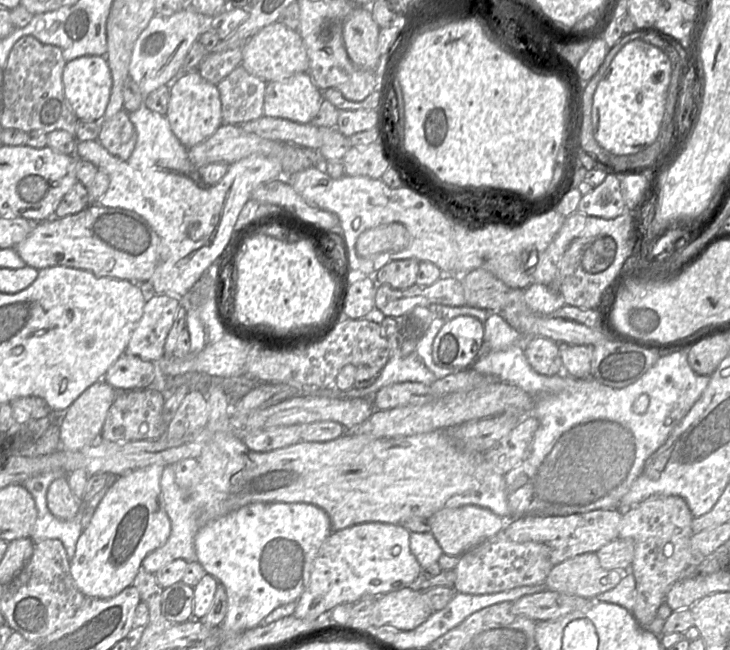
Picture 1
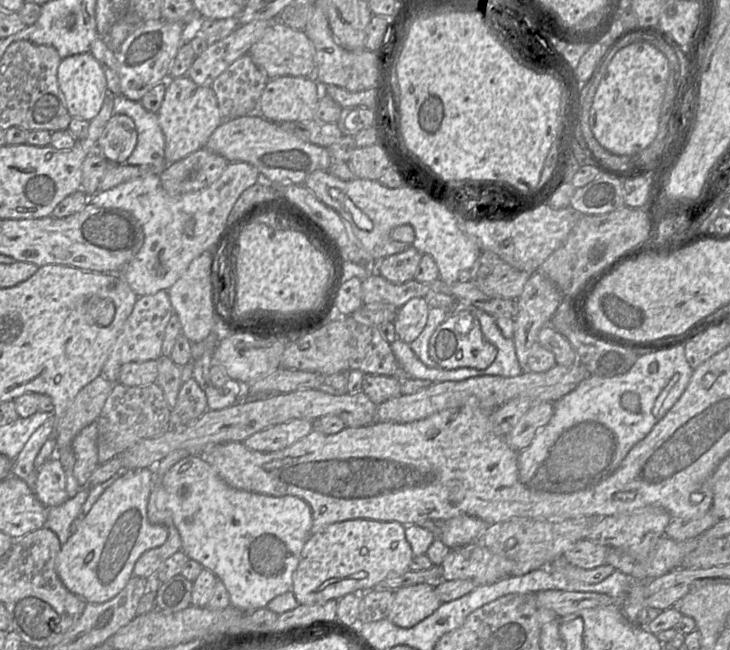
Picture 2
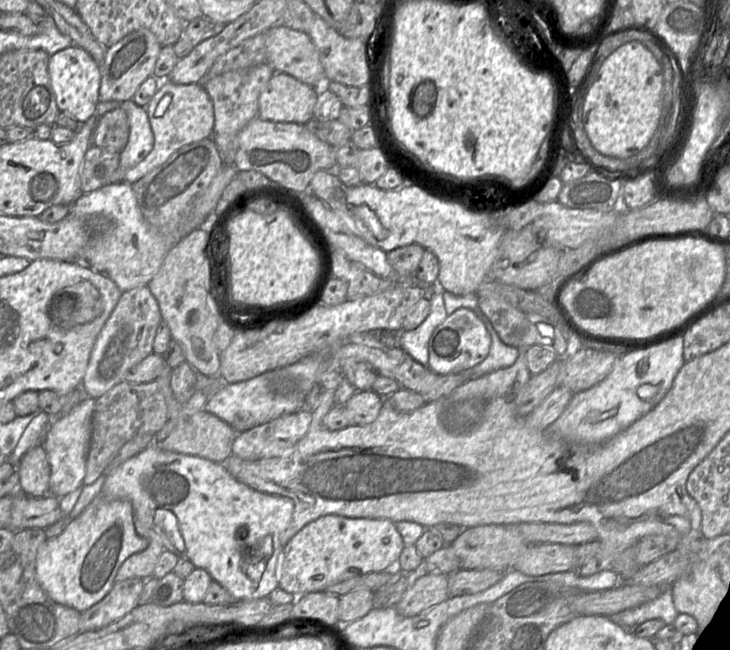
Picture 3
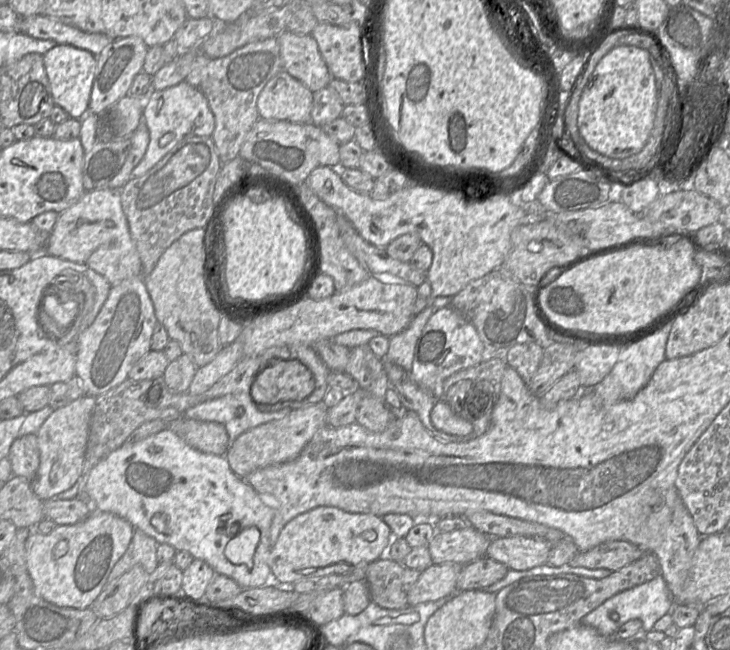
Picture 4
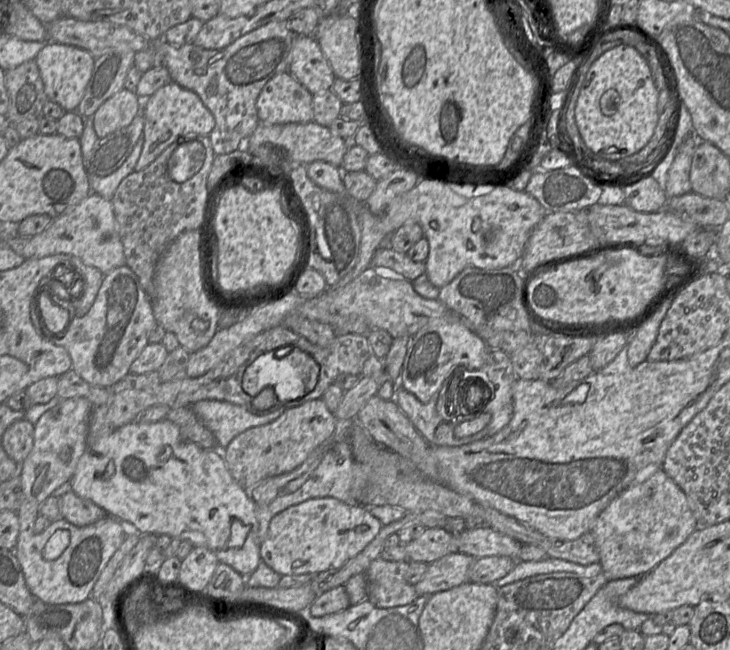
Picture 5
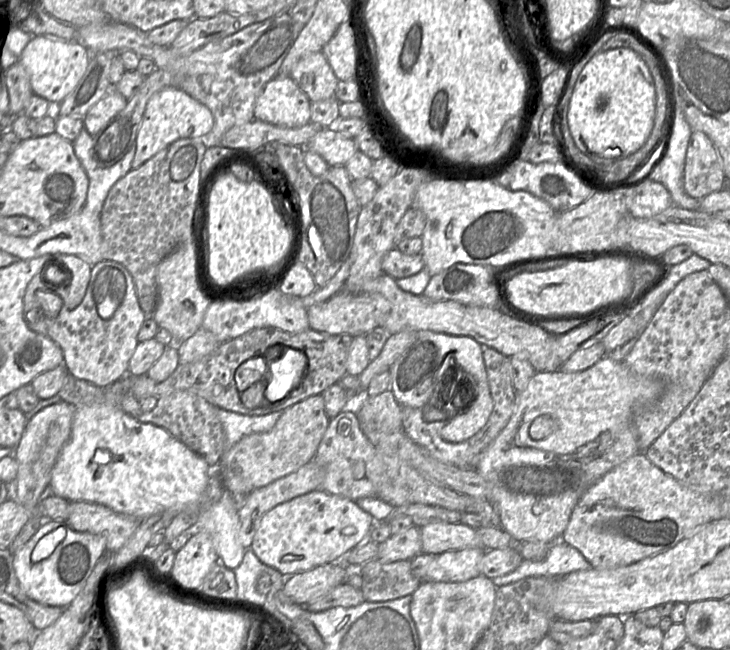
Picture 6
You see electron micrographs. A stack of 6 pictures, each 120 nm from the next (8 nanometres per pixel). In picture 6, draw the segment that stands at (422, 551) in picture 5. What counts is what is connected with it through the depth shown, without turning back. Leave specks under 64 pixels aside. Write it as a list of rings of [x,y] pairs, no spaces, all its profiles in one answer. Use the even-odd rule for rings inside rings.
[[[412,526],[392,534],[379,544],[378,550],[377,560],[383,563],[412,560],[422,553],[420,528]]]

